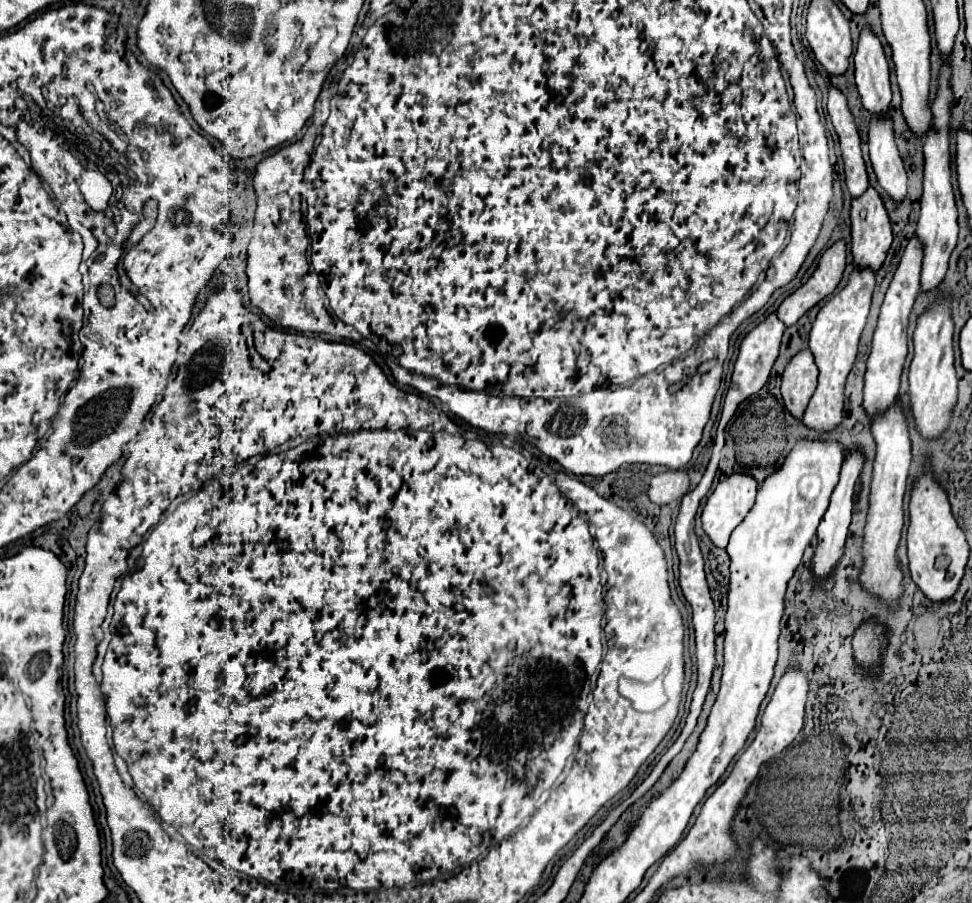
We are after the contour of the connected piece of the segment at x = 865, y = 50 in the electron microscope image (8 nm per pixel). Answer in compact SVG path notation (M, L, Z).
M865 24L865 28L859 34L859 44L855 52L855 82L863 106L871 114L885 114L889 110L889 64L883 52L883 44L869 24Z

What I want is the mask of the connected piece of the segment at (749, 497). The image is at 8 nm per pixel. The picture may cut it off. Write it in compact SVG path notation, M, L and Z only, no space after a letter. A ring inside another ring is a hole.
M733 472L717 484L701 514L705 534L725 548L729 536L737 524L743 522L751 510L757 494L757 480L745 472Z

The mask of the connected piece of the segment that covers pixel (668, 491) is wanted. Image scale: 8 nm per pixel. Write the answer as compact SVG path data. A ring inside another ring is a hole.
M667 470L651 478L649 498L655 504L671 504L685 496L689 490L689 476L685 470Z

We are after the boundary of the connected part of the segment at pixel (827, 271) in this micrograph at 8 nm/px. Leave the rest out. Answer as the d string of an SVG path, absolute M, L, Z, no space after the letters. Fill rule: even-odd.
M837 240L831 248L827 248L821 254L821 260L813 276L781 302L781 306L777 308L777 316L787 326L795 324L809 308L813 308L819 300L823 300L825 296L829 296L835 290L835 286L839 284L843 276L845 264L847 264L845 254L847 254L845 242Z

